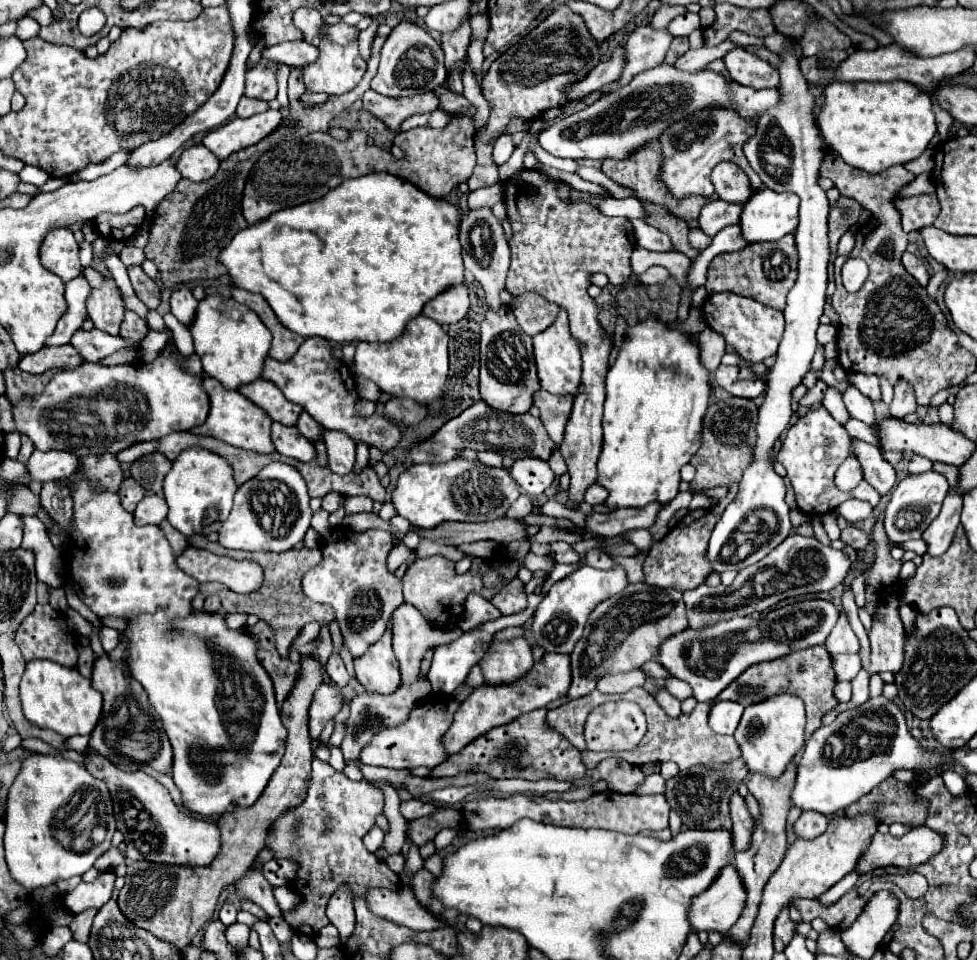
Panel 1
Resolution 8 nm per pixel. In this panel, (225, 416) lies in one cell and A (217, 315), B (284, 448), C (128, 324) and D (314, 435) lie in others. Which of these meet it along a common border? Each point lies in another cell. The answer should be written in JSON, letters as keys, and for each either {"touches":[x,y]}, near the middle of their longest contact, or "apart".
{"A":{"touches":[221,383]},"B":{"touches":[271,438]},"C":"apart","D":"apart"}

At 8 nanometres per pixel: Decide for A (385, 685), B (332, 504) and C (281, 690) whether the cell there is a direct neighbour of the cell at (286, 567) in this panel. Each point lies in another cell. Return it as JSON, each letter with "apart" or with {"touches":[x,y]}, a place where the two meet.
{"A":"apart","B":"apart","C":{"touches":[273,638]}}

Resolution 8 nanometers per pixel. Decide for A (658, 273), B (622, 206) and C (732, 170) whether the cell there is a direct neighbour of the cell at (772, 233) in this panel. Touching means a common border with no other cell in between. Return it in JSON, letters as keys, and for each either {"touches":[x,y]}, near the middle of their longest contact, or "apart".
{"A":"apart","B":"apart","C":{"touches":[748,199]}}

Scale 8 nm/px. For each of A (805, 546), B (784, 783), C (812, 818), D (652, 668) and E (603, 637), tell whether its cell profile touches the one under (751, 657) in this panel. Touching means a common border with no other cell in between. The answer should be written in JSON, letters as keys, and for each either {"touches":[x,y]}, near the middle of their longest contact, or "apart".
{"A":{"touches":[718,620]},"B":"apart","C":"apart","D":{"touches":[664,667]},"E":{"touches":[666,638]}}

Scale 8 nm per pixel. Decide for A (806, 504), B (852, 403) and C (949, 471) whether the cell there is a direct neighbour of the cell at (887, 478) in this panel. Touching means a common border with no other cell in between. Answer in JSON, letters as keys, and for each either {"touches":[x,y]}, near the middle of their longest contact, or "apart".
{"A":{"touches":[872,488]},"B":"apart","C":"apart"}

